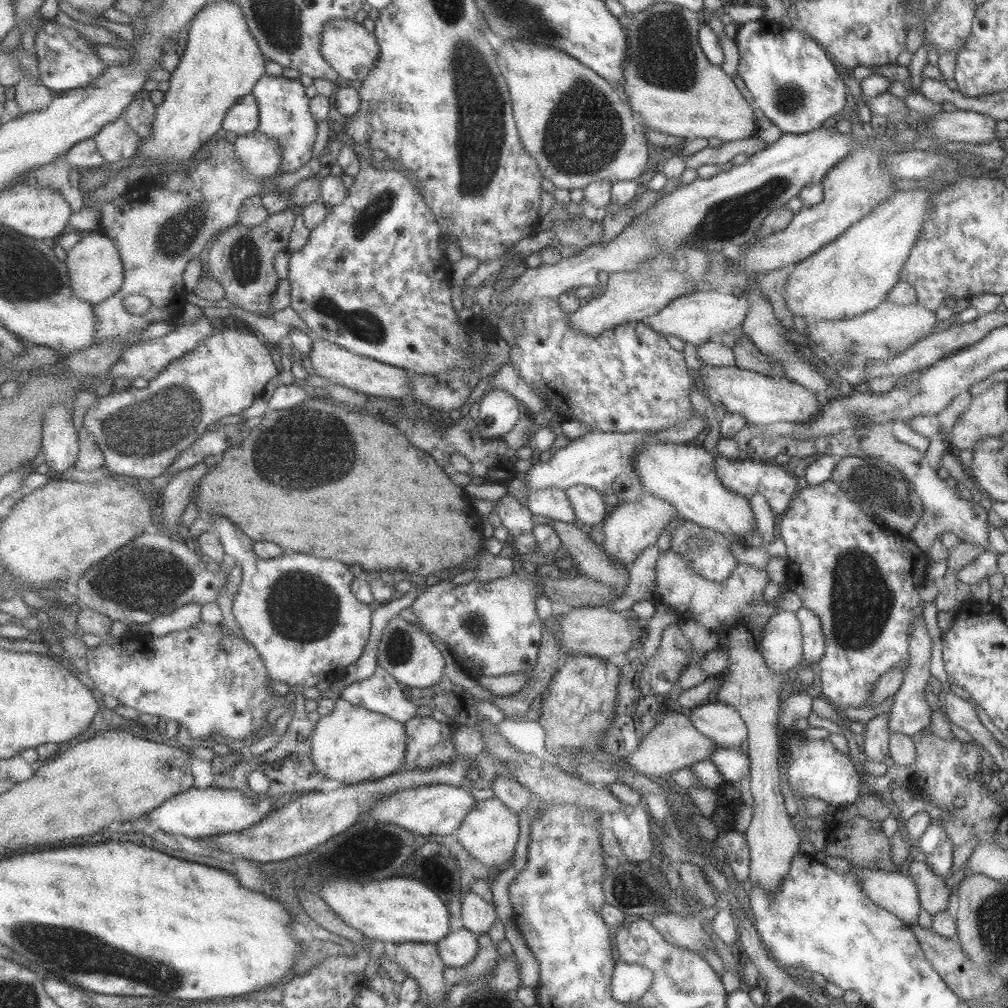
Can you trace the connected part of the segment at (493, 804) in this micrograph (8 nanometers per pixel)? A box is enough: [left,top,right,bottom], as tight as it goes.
[455,798,521,870]

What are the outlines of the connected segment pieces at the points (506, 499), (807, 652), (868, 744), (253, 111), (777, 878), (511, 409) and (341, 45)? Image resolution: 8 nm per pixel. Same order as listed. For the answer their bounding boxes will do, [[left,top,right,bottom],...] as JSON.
[[492,492,536,537],[795,606,825,666],[863,710,890,762],[223,93,259,136],[653,549,803,895],[476,388,523,442],[322,18,381,81]]

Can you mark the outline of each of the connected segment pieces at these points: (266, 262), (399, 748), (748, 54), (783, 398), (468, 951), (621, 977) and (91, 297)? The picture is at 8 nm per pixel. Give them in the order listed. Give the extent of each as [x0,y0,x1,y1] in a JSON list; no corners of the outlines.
[[206,209,297,315],[312,697,406,786],[734,16,845,134],[698,365,820,426],[438,925,481,967],[611,959,653,1004],[65,231,126,306]]

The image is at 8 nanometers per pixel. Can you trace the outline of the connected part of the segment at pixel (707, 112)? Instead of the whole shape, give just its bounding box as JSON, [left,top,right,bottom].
[619,2,757,142]

